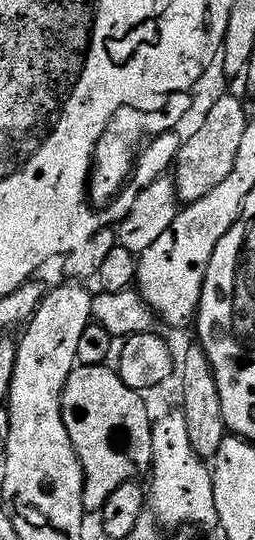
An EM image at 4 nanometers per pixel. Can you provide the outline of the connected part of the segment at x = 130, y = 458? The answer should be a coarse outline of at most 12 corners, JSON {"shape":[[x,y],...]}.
{"shape":[[100,364],[73,369],[63,422],[86,513],[153,467],[146,398]]}

